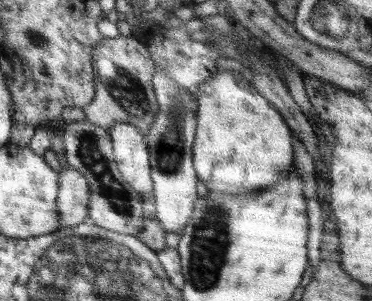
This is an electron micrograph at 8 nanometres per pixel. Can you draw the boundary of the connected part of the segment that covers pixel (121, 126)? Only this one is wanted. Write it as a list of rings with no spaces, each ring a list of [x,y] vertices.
[[[118,122],[109,130],[109,136],[119,172],[143,199],[153,191],[149,151],[144,133],[135,125]]]

